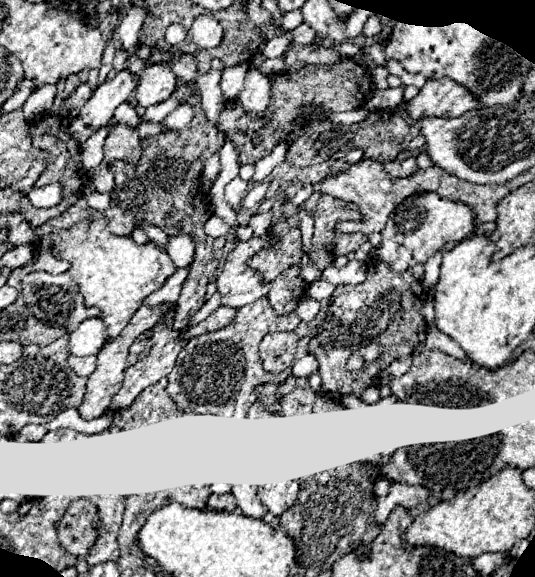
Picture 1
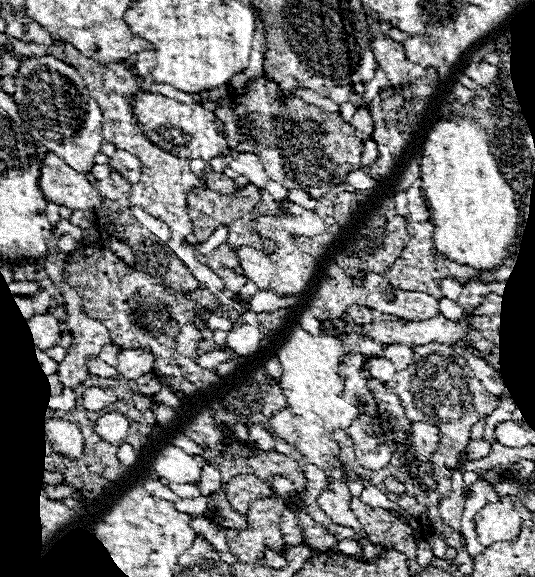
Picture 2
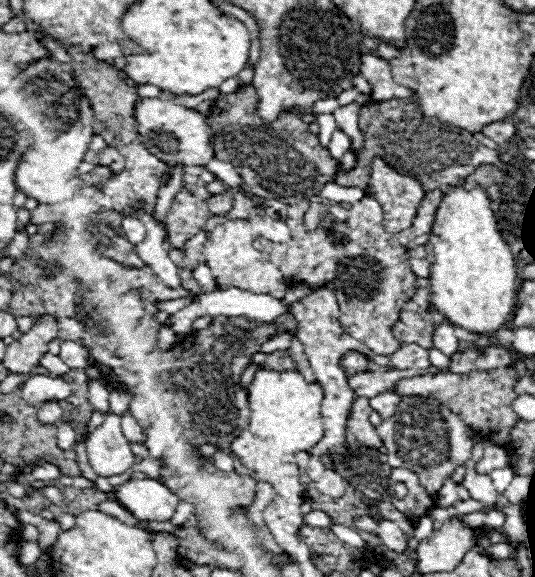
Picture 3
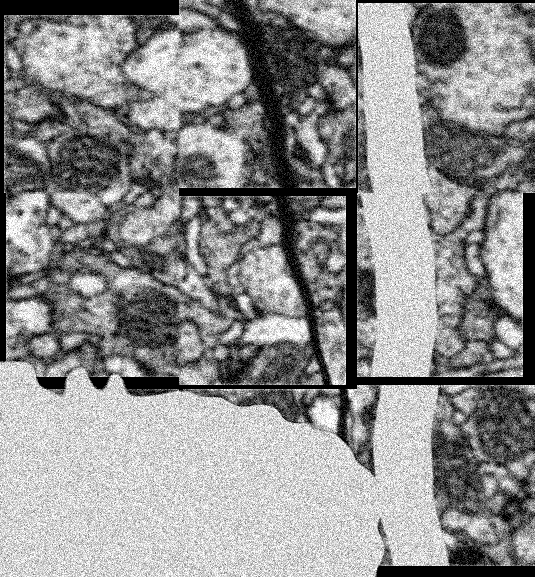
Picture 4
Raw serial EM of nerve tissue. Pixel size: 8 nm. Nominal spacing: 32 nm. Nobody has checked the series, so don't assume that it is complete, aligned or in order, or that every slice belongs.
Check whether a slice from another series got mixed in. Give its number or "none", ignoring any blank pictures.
none

